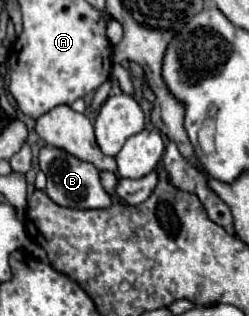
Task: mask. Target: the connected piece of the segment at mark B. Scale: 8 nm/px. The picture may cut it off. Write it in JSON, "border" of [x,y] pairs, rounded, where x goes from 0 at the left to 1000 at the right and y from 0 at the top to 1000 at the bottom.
{"border":[[[181,462],[157,475],[157,525],[189,551],[181,608],[221,646],[269,652],[269,658],[333,658],[333,665],[341,658],[430,658],[446,646],[430,601],[406,589],[398,538],[373,519],[301,500],[293,487],[261,475]]]}

